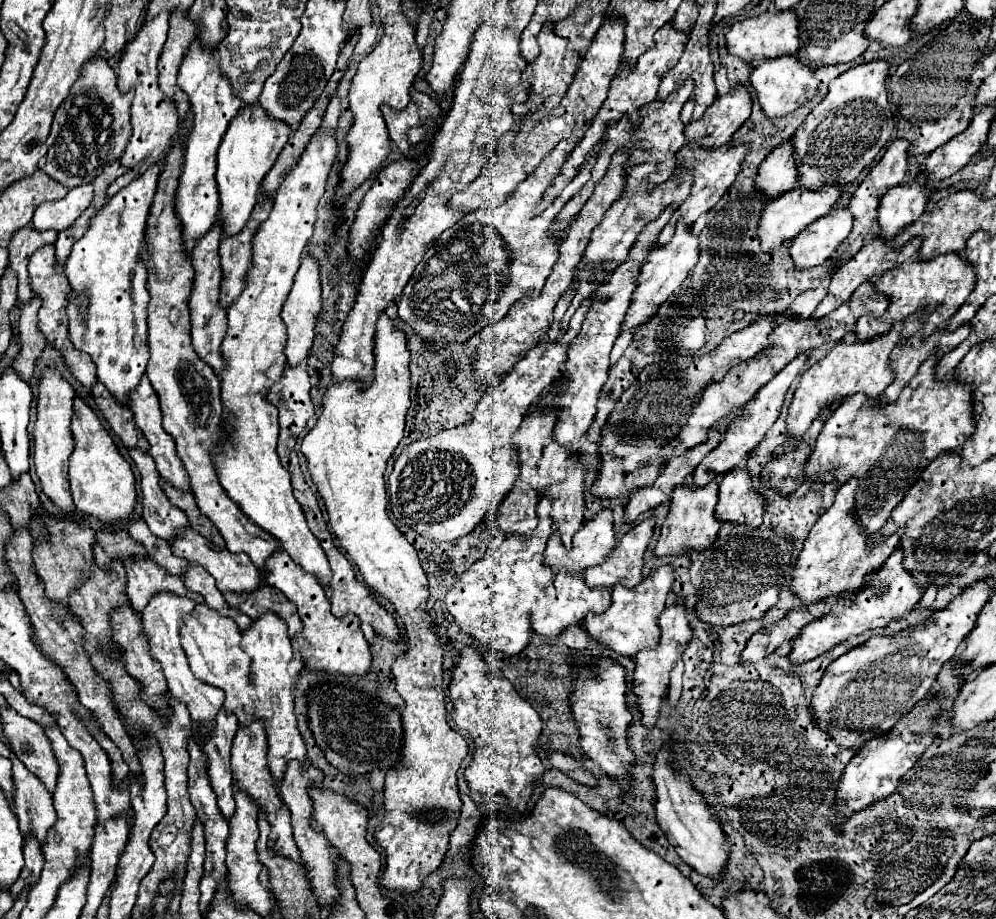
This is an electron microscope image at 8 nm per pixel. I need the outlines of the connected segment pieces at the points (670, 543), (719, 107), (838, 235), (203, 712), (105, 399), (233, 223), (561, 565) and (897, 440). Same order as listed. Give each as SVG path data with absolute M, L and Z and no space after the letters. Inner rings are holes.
M713 480L705 488L693 490L691 484L685 482L683 486L679 486L673 492L669 514L661 526L661 536L657 540L655 556L661 558L661 556L679 556L683 552L687 552L687 554L703 552L713 544L713 540L717 538L717 532L721 528L721 522L713 516L713 510L717 504L717 486L719 486L719 480Z
M741 84L731 88L723 98L715 100L707 108L703 120L697 120L697 122L693 120L693 104L687 102L683 106L683 112L681 112L681 120L685 124L685 138L687 138L687 142L695 142L701 148L721 148L721 146L731 142L731 136L743 126L743 122L749 118L749 114L751 114L749 90L745 86L741 86Z
M847 208L831 210L827 216L815 220L791 242L789 254L793 264L803 270L827 262L835 256L839 244L849 236L851 226L853 218Z
M157 592L157 596L153 596L149 600L149 604L145 606L145 612L141 612L141 624L143 624L143 636L147 638L147 644L149 644L149 654L161 664L171 696L185 702L185 706L191 714L191 720L197 724L197 732L199 732L197 742L199 742L203 738L209 738L209 734L213 732L215 716L223 708L225 694L215 686L199 682L195 678L195 674L191 672L189 662L185 658L179 628L181 628L181 622L191 614L193 608L195 608L195 602L191 598L169 594L169 592Z
M95 382L91 392L111 430L123 440L123 444L127 448L139 448L143 452L149 452L149 442L137 428L133 412L127 406L117 406L117 402L113 402L113 396L109 394L109 390L105 390L105 386L101 386L101 382Z
M243 106L241 112L237 112L237 118L229 124L229 130L225 132L225 138L221 140L219 152L217 152L217 184L219 184L219 196L221 196L221 208L219 208L219 220L223 220L223 234L233 236L241 232L245 222L249 220L249 214L257 202L261 180L275 164L279 152L287 144L291 136L289 126L285 122L273 122L257 106Z
M601 510L593 520L585 522L581 526L581 530L573 536L573 548L565 550L565 546L561 544L557 532L549 538L547 542L547 550L545 550L545 566L553 568L555 572L563 572L563 574L583 574L589 566L597 566L601 564L601 560L605 560L609 556L609 552L615 546L615 532L613 532L613 512L611 510Z
M937 358L925 360L921 370L905 384L895 404L869 404L861 394L847 398L825 420L815 450L805 464L805 476L815 478L815 482L825 482L829 470L833 472L833 482L839 486L851 478L859 480L855 516L867 536L883 528L893 508L905 498L909 486L917 482L933 458L955 452L975 430L969 384L963 386L955 380L937 382L935 364Z

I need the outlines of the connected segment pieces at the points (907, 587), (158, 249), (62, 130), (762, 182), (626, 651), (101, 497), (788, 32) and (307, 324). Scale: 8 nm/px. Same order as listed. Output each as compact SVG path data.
M897 548L889 556L889 560L881 566L881 570L871 572L871 576L865 580L863 590L857 592L853 600L849 600L849 598L837 600L827 616L815 620L811 624L807 624L801 630L799 638L793 640L793 650L789 652L791 664L809 662L809 660L825 654L833 646L845 642L851 636L863 634L865 630L871 630L871 628L883 628L883 626L887 626L893 620L905 618L911 612L911 608L921 600L921 596L923 596L925 590L919 588L917 582L915 582L915 578L909 572L903 570L901 562L903 562L903 550Z
M175 138L173 146L165 154L165 170L159 176L159 186L147 218L145 250L141 252L141 260L147 268L147 290L151 294L147 310L147 334L151 354L147 364L147 376L161 402L163 430L175 440L177 456L181 458L189 474L191 492L197 500L201 514L205 514L217 526L217 530L225 538L225 546L229 552L245 552L263 574L263 564L279 548L279 542L271 534L255 526L249 518L245 518L237 504L233 504L233 500L227 496L227 492L217 480L211 456L213 444L223 436L223 404L219 396L219 376L207 362L197 356L189 336L191 324L187 302L193 290L193 264L185 254L185 246L181 246L181 226L177 226L177 218L173 218L173 190L177 190L181 158L183 146L179 138Z
M105 58L89 60L71 86L69 96L57 108L51 124L51 132L47 138L47 162L45 172L61 182L67 188L75 188L91 182L97 174L101 174L103 166L121 158L129 134L129 108L133 100L133 90L119 92L117 76Z
M783 142L759 166L757 190L761 190L765 200L773 200L779 194L793 190L793 186L797 186L797 168L795 168L795 160L793 160L793 144Z
M661 566L655 572L651 572L649 578L645 578L639 586L627 590L623 586L615 586L611 596L611 606L605 614L595 616L595 614L587 614L585 618L585 630L587 634L597 640L603 648L611 650L615 656L627 656L627 658L635 658L637 652L641 650L653 650L657 648L661 630L657 626L657 618L661 614L661 610L665 608L665 600L667 594L673 586L673 568L671 566Z
M75 394L73 396L73 418L71 434L75 440L75 450L69 458L69 484L75 508L83 516L95 516L101 522L119 522L133 512L137 502L135 476L129 462L119 454L109 432L101 426L99 416L89 408L89 404Z
M795 10L765 12L759 18L747 18L745 22L735 22L727 32L725 40L729 54L741 58L747 64L757 64L779 56L795 56L799 52L799 30Z
M305 254L303 262L297 270L297 278L293 280L293 288L283 304L283 322L287 324L287 346L285 346L285 354L287 354L287 362L291 366L297 366L303 358L307 358L313 338L315 338L315 324L321 312L321 282L319 282L319 262L311 256Z

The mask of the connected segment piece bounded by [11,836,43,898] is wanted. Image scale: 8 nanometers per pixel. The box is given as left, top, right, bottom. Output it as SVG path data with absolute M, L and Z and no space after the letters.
M25 838L23 840L23 856L25 856L25 866L17 878L17 882L13 884L13 890L11 894L17 898L19 890L23 886L35 886L37 880L39 880L39 874L41 874L41 868L43 868L43 852L41 852L41 844L35 840L35 838Z

